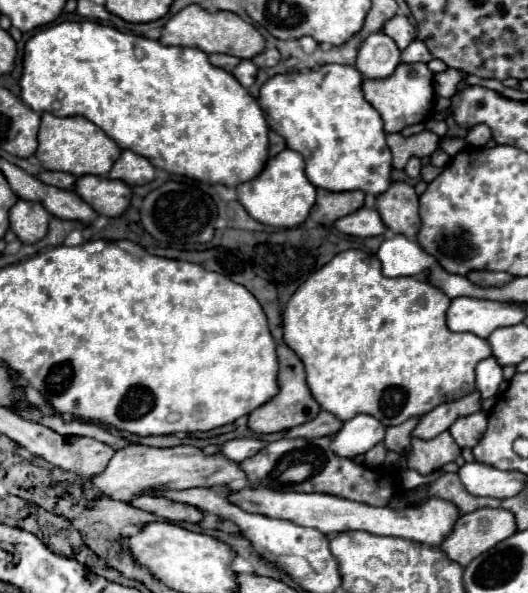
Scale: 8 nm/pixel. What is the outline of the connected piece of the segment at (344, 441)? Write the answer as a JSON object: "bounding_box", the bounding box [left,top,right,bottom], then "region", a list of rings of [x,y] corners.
{"bounding_box":[332,415,386,459],"region":[[[356,415],[344,421],[342,429],[332,435],[332,453],[344,459],[364,455],[384,439],[384,431],[386,427],[378,419],[372,419],[370,415]]]}

